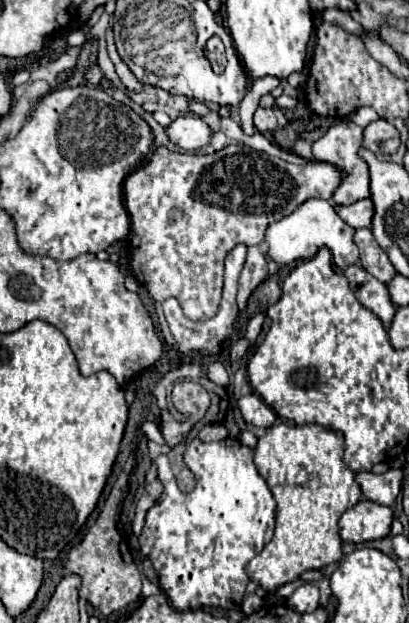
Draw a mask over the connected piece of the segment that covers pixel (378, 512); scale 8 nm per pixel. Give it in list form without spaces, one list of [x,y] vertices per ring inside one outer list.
[[[360,500],[356,506],[348,508],[340,518],[340,538],[344,542],[360,544],[370,540],[380,540],[390,534],[392,508]]]

